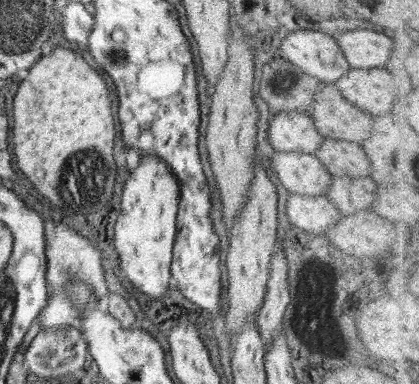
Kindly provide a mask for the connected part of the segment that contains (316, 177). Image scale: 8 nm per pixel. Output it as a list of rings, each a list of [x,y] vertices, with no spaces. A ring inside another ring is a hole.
[[[277,151],[271,156],[270,165],[280,183],[289,193],[326,195],[333,175],[315,154],[296,151]]]

